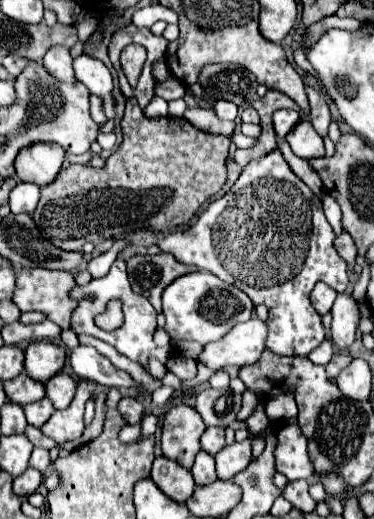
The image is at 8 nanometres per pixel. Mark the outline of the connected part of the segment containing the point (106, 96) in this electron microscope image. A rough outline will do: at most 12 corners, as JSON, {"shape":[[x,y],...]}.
{"shape":[[82,54],[74,60],[76,78],[102,100],[108,122],[100,132],[114,129],[114,80],[100,60]]}

